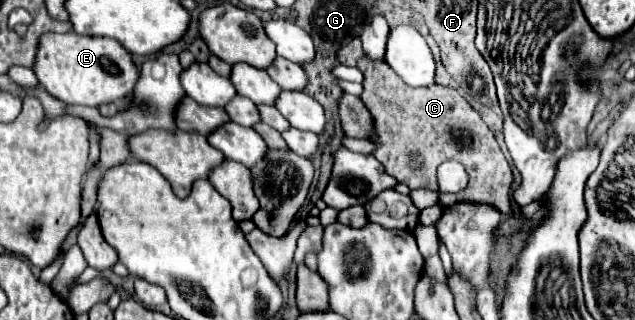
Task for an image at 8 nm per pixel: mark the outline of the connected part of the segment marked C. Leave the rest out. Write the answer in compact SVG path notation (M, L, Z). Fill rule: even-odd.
M360 38L350 40L346 46L342 46L336 52L336 58L340 64L346 66L356 66L362 74L364 74L364 90L360 94L360 100L364 102L364 106L370 110L372 118L374 118L374 134L370 136L370 140L374 142L374 152L372 156L386 168L386 172L390 176L394 176L398 182L408 184L408 188L430 188L432 192L438 194L438 202L440 206L448 206L454 202L462 202L462 200L474 200L474 202L486 202L492 204L500 214L510 214L510 182L512 182L512 174L510 174L510 164L506 162L504 154L500 152L500 146L496 142L496 138L492 136L492 132L488 130L488 126L484 124L484 120L480 118L480 114L454 90L454 88L446 88L440 84L434 86L422 86L422 88L412 88L406 86L398 74L394 74L394 70L390 70L390 66L386 66L384 60L370 60L364 50L362 50L362 42ZM410 152L418 152L424 158L424 168L420 170L412 170L406 166L406 156ZM446 160L458 160L462 162L462 166L468 172L468 186L456 194L442 194L438 190L438 182L436 182L436 168L446 162Z

